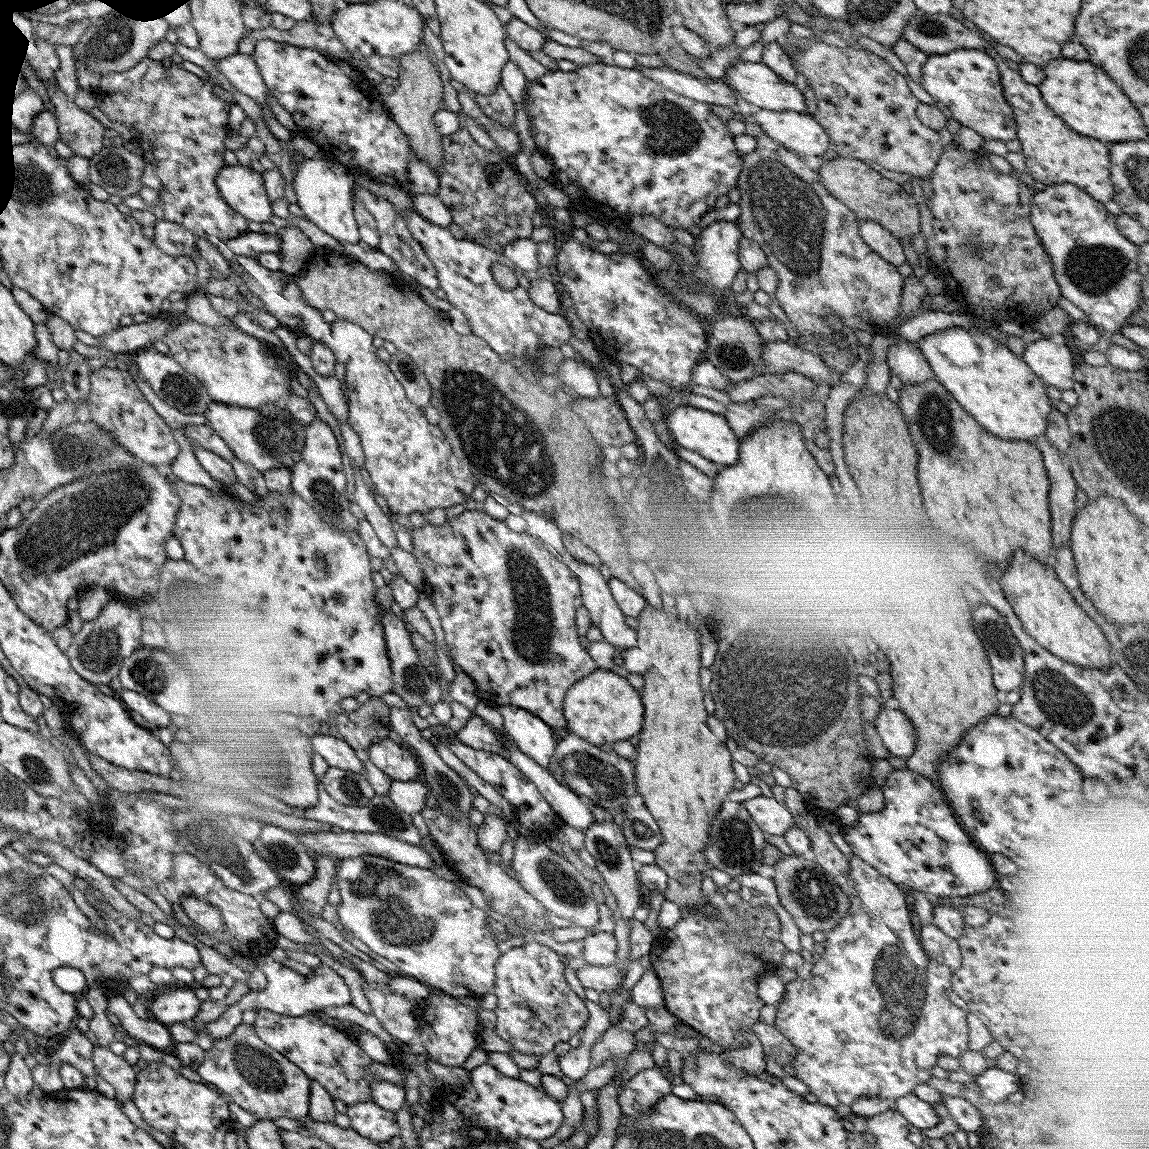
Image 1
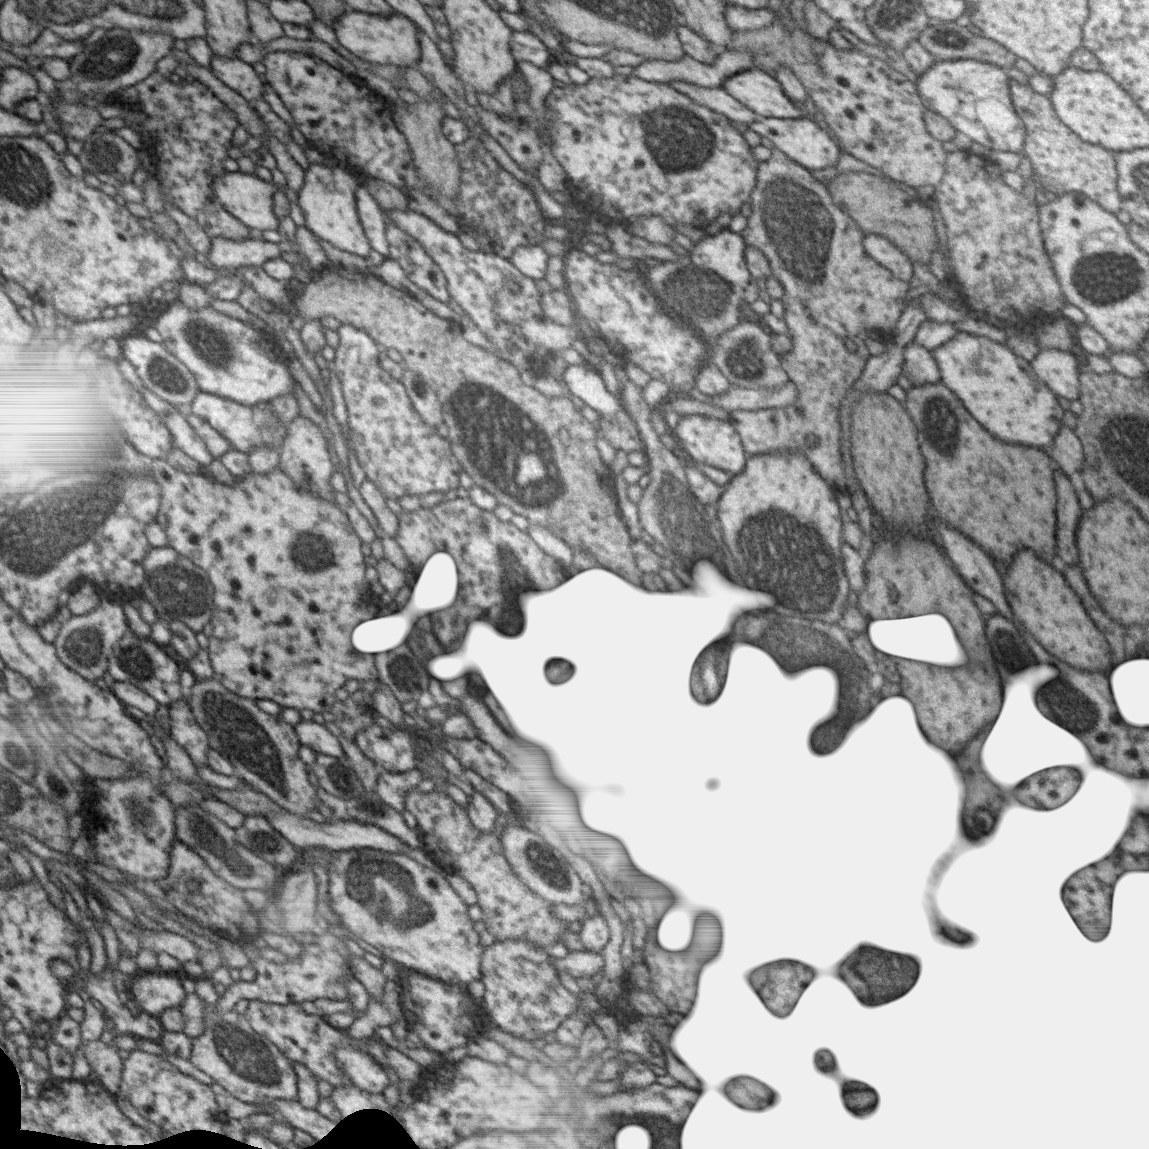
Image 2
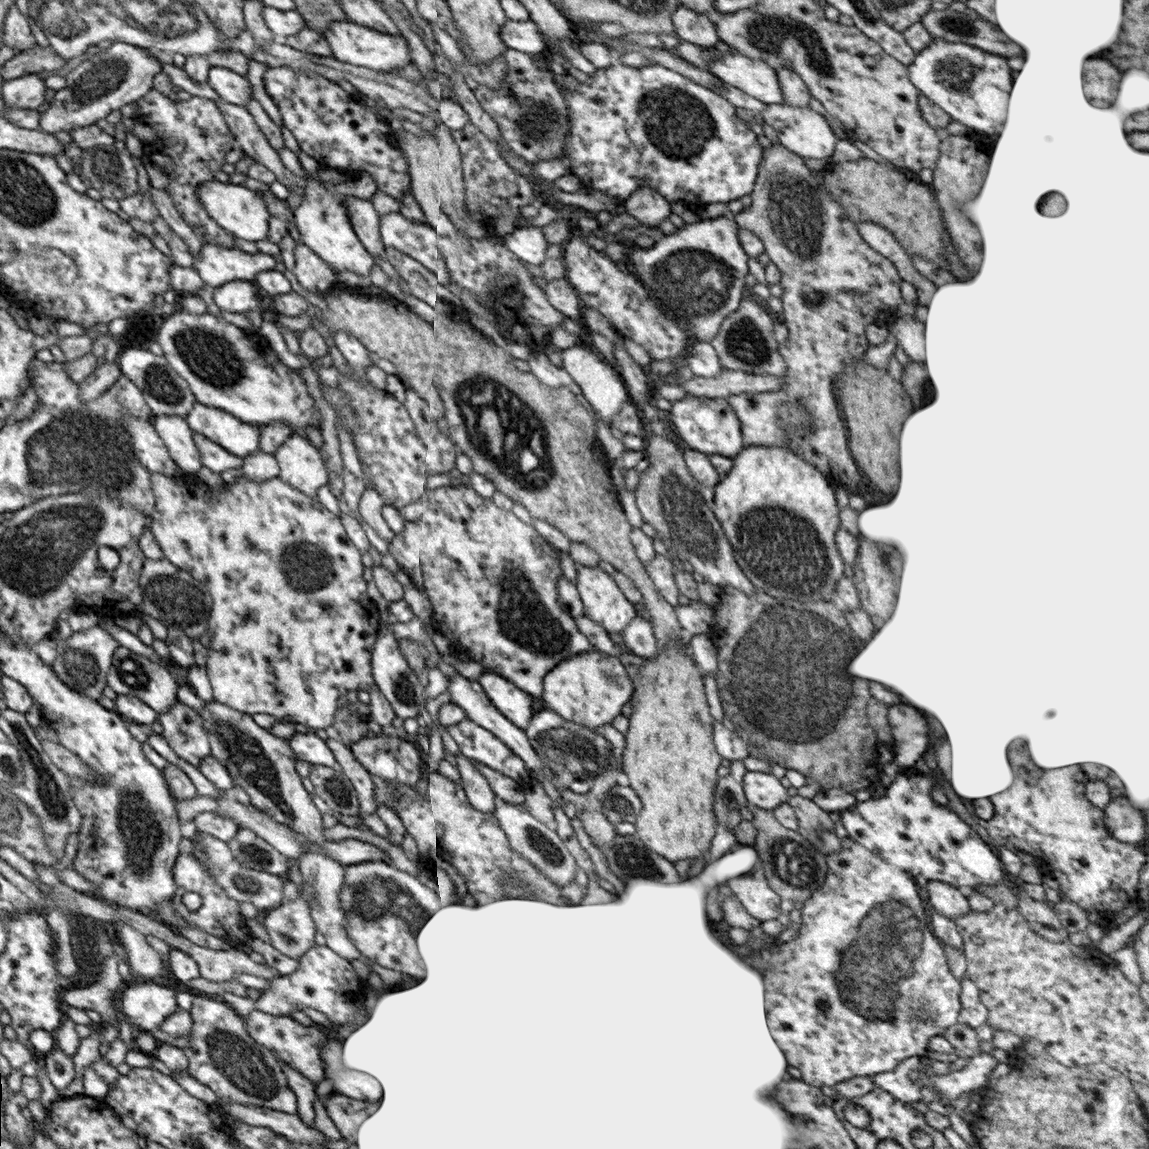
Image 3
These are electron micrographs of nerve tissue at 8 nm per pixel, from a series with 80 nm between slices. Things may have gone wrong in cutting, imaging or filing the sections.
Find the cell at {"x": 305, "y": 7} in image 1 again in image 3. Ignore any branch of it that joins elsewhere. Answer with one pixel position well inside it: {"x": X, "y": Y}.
{"x": 282, "y": 24}

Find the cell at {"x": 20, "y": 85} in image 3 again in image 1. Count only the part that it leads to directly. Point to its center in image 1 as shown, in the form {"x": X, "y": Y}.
{"x": 21, "y": 113}

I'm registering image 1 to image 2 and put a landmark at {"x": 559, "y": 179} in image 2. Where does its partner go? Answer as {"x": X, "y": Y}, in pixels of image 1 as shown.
{"x": 549, "y": 169}

